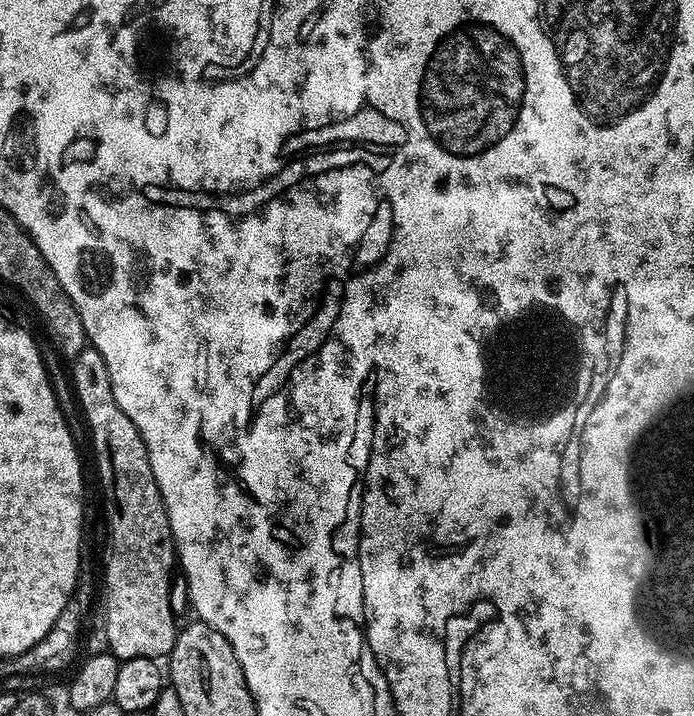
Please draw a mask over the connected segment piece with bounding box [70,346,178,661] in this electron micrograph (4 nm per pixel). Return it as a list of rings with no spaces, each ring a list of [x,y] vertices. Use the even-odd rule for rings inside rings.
[[[85,346],[71,364],[71,389],[87,425],[90,449],[96,455],[96,468],[100,471],[100,484],[104,487],[104,496],[112,511],[108,516],[108,532],[112,535],[112,541],[108,544],[108,565],[104,568],[104,636],[108,639],[106,648],[119,661],[130,658],[164,658],[171,653],[178,631],[178,621],[170,610],[170,590],[174,579],[172,568],[174,572],[178,557],[172,542],[172,527],[164,499],[158,490],[142,434],[138,434],[134,422],[130,422],[126,414],[122,414],[122,406],[118,406],[114,398],[114,390],[110,386],[110,370],[106,370],[102,354],[98,354],[96,348]]]

